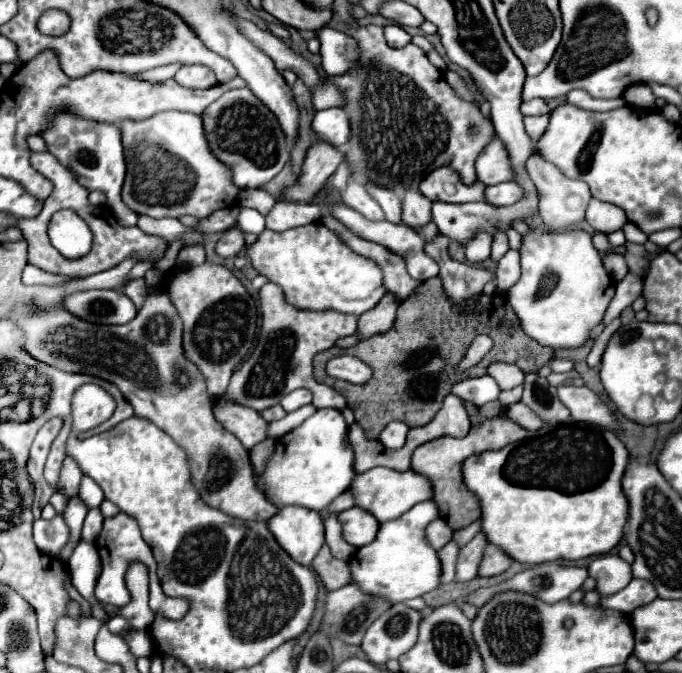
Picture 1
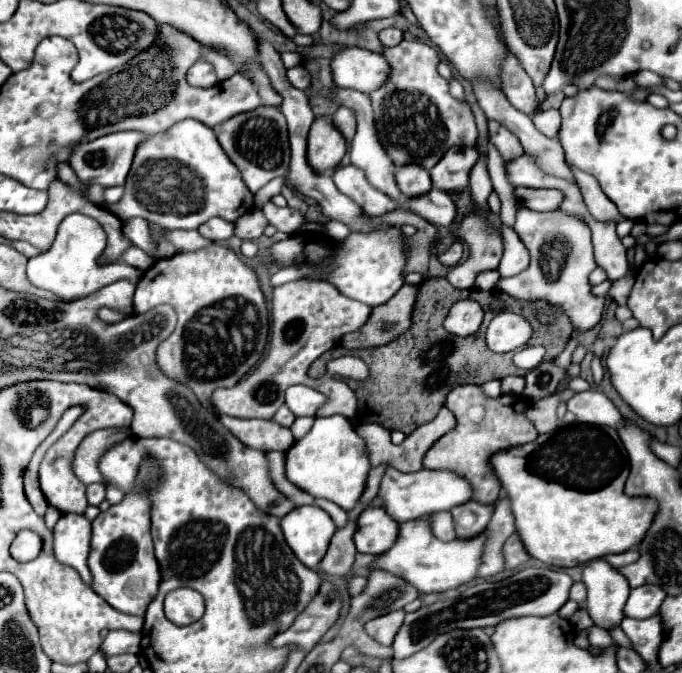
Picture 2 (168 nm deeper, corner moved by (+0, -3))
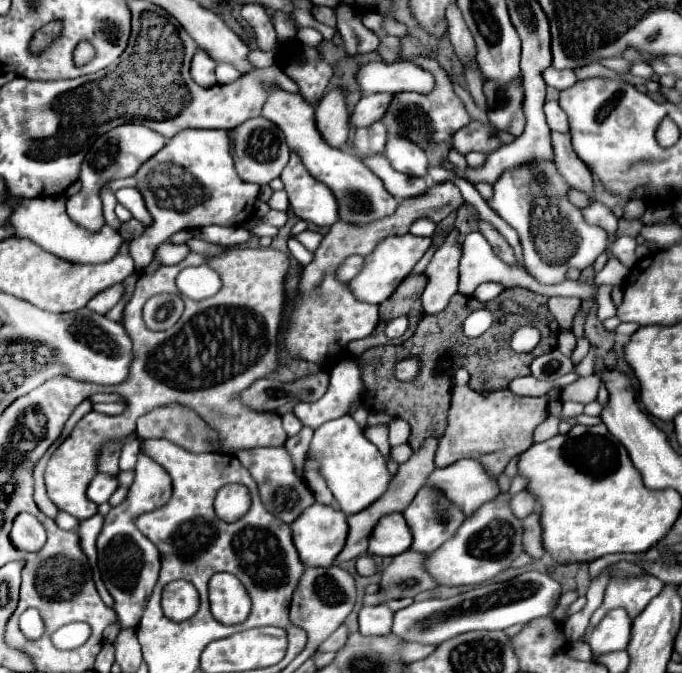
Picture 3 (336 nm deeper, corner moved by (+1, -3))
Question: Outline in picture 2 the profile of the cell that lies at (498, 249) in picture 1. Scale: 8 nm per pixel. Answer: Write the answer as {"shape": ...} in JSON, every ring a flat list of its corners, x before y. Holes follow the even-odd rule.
{"shape":[[450,148,430,170,432,182,444,192,462,192,468,188,470,168,476,164,476,148]]}

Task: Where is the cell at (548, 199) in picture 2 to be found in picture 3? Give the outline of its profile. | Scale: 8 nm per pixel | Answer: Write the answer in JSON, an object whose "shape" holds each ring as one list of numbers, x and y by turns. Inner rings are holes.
{"shape":[[569,188,567,198,569,198,569,202,571,202,571,204,575,204,577,208,583,208,583,206,591,204,589,196,587,196,587,194,583,194,583,192,579,192,579,190,575,190,575,188]]}

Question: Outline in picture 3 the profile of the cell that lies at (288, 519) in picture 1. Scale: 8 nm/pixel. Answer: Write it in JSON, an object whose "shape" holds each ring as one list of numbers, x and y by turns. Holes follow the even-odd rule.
{"shape":[[315,502,311,508,305,508,303,514,291,524,291,532,293,544,305,566,331,566,347,538,347,516,341,510]]}

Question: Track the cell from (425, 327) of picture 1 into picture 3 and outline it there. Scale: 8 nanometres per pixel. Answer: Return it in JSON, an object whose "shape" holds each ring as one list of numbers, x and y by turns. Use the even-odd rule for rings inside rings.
{"shape":[[507,288,507,298,531,308,533,312,539,312,539,318,531,318,531,320,539,320,539,332,541,332,541,342,533,352,519,354,509,344,513,330,529,324,527,318,511,316,511,314,499,312,495,308,493,308,493,312,495,312,493,326,479,338,467,338,463,334,463,320,471,314,471,310,467,308,469,296,455,294,443,312,439,312,435,316,425,314,423,320,419,322,415,334,407,342,403,342,399,346,377,346,355,358,355,362,361,370,361,380,363,380,361,404,365,404,369,412,383,412,383,414,389,414,391,418,407,420,411,424,409,444,413,450,417,450,425,438,443,436,445,416,447,416,447,408,449,408,449,400,451,400,449,396,451,396,451,388,453,388,453,376,459,368,465,368,469,372,469,376,471,376,469,386,477,388,477,390,485,390,485,388,501,390,501,388,507,388,507,384,513,378,529,376,531,362,537,356,547,354,557,346,559,328,557,328,555,318,547,310,547,300,549,300,547,296,535,294,525,288],[405,358,419,360,419,374,409,382,401,382,395,378,395,366,397,366,397,362,401,362]]}

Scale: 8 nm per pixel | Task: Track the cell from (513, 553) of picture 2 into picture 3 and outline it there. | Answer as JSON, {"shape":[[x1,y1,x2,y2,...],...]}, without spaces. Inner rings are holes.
{"shape":[[533,512,523,520,523,550,533,558,539,560,545,550,541,544,541,524,539,524,539,514]]}

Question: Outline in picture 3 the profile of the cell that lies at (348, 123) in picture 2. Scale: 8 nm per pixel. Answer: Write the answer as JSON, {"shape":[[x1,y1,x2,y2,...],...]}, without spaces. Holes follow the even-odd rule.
{"shape":[[367,94,367,96,363,96,351,112,351,126,363,128,363,126,379,120,383,116,383,112,387,110,387,104,391,102,391,96,393,94]]}

